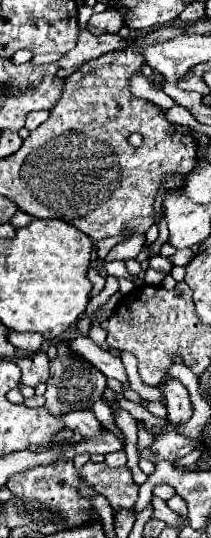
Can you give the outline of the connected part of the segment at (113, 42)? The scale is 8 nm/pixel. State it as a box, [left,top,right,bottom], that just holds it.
[54,28,126,68]

